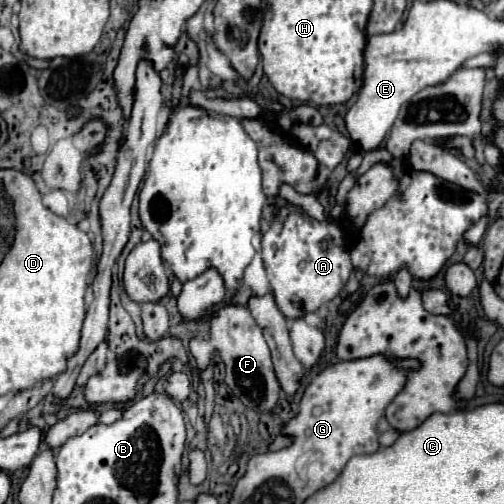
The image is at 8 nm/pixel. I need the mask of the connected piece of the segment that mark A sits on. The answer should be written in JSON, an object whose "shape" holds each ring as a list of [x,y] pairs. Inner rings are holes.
{"shape":[[[290,213],[284,219],[282,231],[278,231],[274,239],[270,239],[270,233],[264,233],[260,255],[264,259],[276,305],[290,321],[302,319],[306,313],[332,301],[352,273],[344,231],[336,231],[336,227],[314,221],[308,215]]]}

